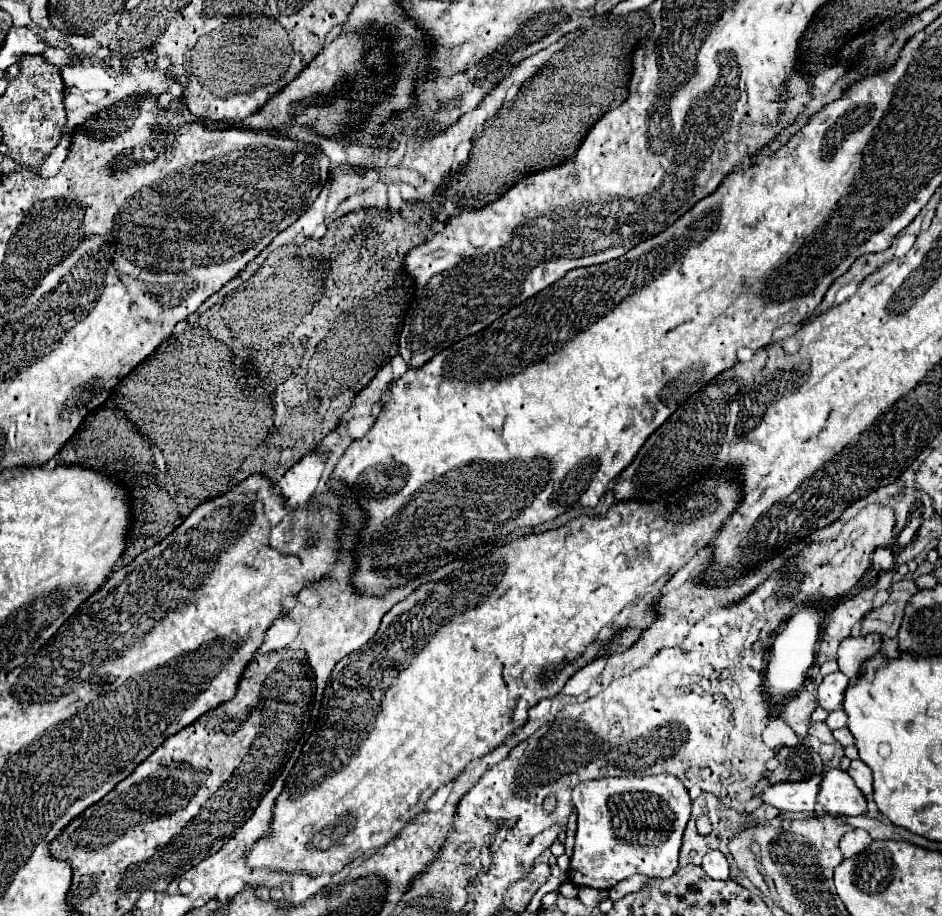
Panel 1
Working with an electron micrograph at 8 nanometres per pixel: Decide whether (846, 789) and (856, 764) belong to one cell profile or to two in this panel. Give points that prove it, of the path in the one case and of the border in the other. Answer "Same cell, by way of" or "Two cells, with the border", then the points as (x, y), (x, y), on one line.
Two cells, with the border (847, 771), (847, 773), (853, 778), (855, 785), (857, 785), (857, 787), (865, 795)

